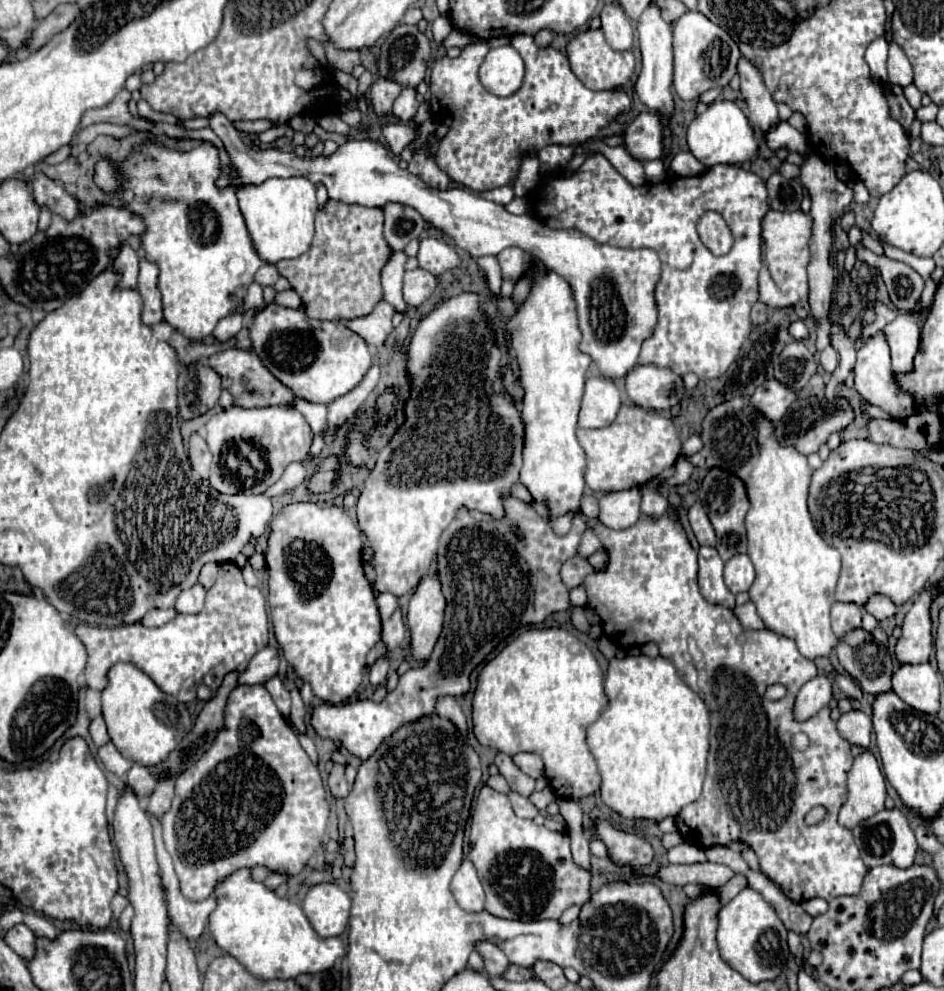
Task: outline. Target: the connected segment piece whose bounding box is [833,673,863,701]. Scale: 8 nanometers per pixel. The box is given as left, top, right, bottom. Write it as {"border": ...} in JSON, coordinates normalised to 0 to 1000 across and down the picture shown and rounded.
{"border":[[[887,679],[887,681],[882,681],[882,683],[885,683],[891,699],[893,699],[897,705],[908,705],[908,707],[910,707],[910,705],[914,703],[914,697],[910,695],[910,691],[908,691],[901,683],[897,683],[897,681],[893,681],[893,679]]]}

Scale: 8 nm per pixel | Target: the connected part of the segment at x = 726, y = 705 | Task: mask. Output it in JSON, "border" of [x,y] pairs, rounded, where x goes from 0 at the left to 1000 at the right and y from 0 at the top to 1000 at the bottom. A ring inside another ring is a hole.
{"border":[[[704,516],[698,524],[690,524],[679,520],[677,526],[660,536],[643,534],[639,528],[628,532],[637,550],[641,552],[645,564],[639,576],[624,578],[618,586],[622,594],[622,608],[637,623],[637,633],[641,641],[658,655],[679,653],[688,647],[696,649],[698,659],[709,667],[715,667],[719,681],[728,687],[734,683],[734,669],[730,669],[728,649],[730,643],[738,647],[738,653],[745,659],[745,667],[740,675],[749,679],[749,697],[743,697],[743,703],[753,719],[753,758],[749,766],[749,784],[745,790],[745,800],[738,808],[726,812],[717,822],[719,841],[728,851],[738,855],[755,855],[755,853],[772,853],[774,849],[785,849],[802,861],[806,881],[815,885],[832,905],[842,911],[851,911],[861,905],[870,905],[880,909],[891,903],[908,903],[912,897],[912,889],[918,881],[910,865],[910,857],[904,849],[904,841],[887,830],[887,820],[897,806],[897,780],[904,772],[901,752],[889,742],[885,728],[878,724],[878,713],[870,715],[863,724],[844,730],[840,726],[840,707],[844,697],[865,681],[865,673],[844,655],[842,647],[825,641],[815,635],[806,637],[789,637],[774,615],[766,610],[755,610],[745,604],[738,592],[739,559],[721,530],[719,524],[713,524],[709,516]],[[762,631],[770,631],[772,639],[770,647],[766,647],[760,639]],[[827,689],[834,693],[834,701],[827,707],[813,707],[810,695],[815,691]],[[840,740],[855,740],[857,754],[853,758],[844,758],[838,752]],[[872,812],[878,822],[874,828],[865,832],[855,832],[853,822],[859,814]]]}

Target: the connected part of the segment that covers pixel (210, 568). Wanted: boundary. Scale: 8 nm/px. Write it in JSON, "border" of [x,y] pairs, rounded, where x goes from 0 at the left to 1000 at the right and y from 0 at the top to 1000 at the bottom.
{"border":[[[217,568],[217,570],[215,570],[213,580],[211,580],[211,588],[217,592],[217,596],[224,594],[224,590],[228,588],[230,576],[232,576],[232,570],[230,570],[230,568]]]}

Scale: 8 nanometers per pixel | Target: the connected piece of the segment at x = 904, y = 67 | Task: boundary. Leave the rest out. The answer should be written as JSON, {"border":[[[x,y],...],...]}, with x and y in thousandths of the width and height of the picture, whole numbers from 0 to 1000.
{"border":[[[944,43],[940,60],[941,84],[948,84],[954,88],[961,88],[967,84],[967,72],[965,66],[957,53],[957,49],[950,43]]]}

